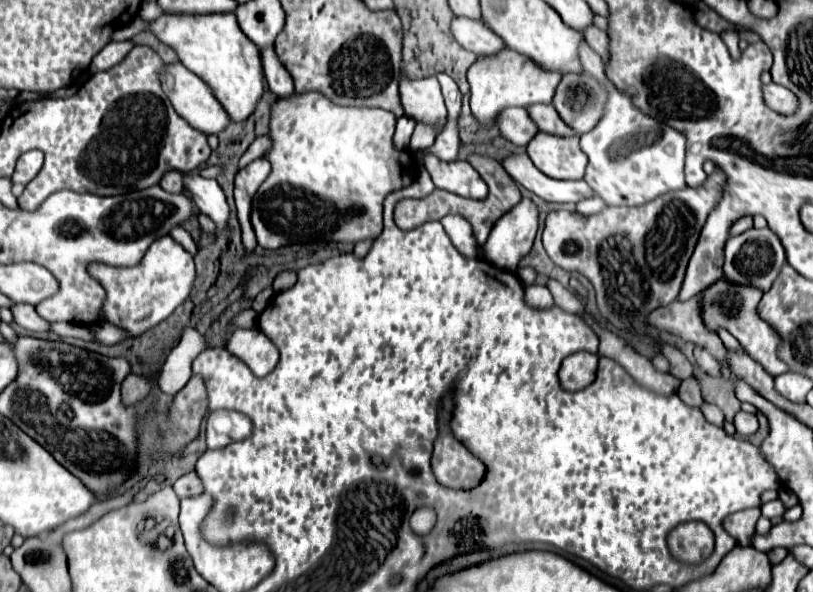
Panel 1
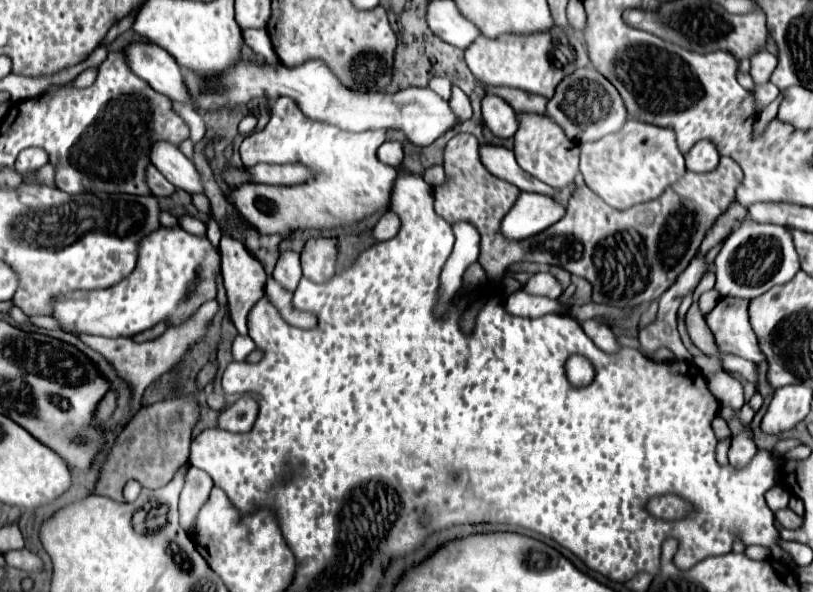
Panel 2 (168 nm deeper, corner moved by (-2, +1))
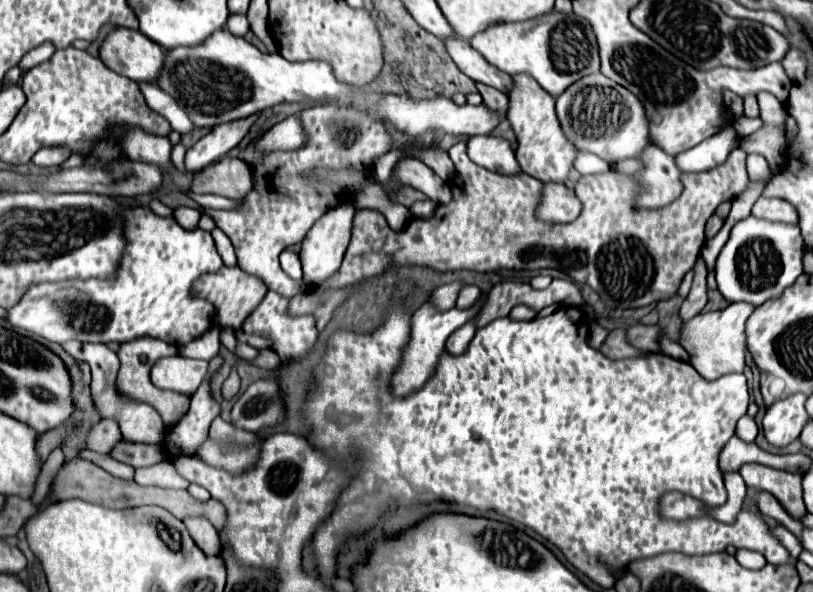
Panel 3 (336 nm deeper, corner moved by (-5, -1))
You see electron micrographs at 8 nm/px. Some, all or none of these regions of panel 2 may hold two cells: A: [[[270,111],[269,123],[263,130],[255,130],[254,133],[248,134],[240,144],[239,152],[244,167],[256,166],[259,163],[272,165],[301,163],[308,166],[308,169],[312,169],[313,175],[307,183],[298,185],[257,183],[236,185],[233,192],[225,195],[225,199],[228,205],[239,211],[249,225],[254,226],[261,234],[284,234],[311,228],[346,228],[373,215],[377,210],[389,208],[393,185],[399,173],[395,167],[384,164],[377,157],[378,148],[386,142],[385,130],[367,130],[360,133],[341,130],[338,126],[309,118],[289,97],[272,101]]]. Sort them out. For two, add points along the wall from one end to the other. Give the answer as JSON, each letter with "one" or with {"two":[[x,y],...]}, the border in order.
{"A":"one"}

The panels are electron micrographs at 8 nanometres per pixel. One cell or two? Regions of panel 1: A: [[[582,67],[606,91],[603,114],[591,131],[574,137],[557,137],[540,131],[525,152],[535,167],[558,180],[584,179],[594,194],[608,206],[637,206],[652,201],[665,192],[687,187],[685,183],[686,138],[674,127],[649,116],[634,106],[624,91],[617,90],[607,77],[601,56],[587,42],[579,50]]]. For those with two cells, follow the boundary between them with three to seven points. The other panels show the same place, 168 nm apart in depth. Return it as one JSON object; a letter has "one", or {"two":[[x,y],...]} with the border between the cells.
{"A":{"two":[[579,136],[580,148],[587,159],[583,178]]}}

